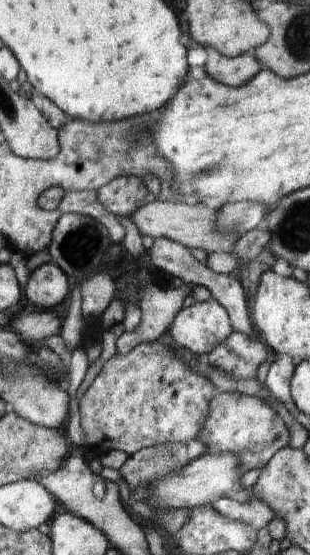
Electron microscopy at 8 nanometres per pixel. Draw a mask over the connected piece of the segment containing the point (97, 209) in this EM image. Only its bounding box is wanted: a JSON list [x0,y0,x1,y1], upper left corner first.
[58,191,125,245]

